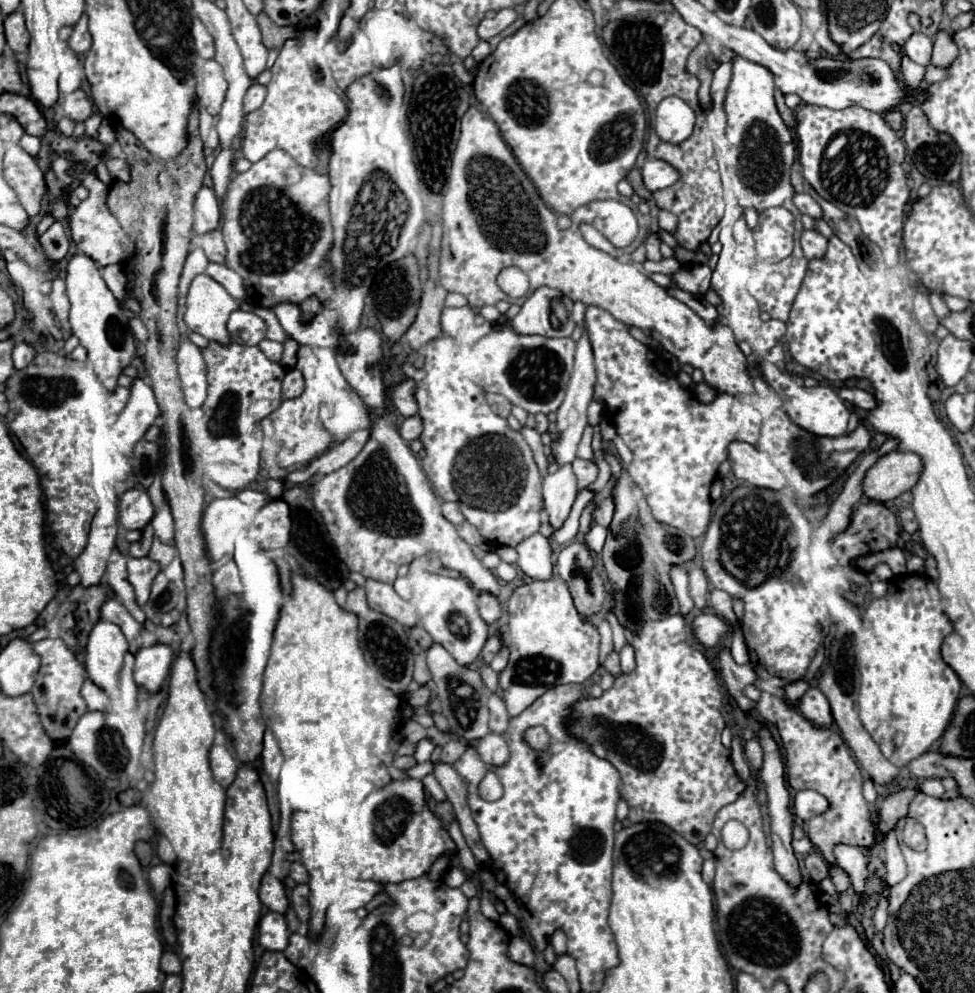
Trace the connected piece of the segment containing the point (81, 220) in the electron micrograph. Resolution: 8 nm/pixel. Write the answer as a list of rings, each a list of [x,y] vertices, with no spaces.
[[[89,170],[83,174],[81,186],[85,186],[89,190],[89,198],[85,202],[81,202],[73,214],[69,216],[69,228],[71,228],[71,238],[77,244],[77,250],[95,258],[95,262],[99,266],[107,266],[107,264],[121,264],[127,258],[131,258],[135,244],[129,238],[129,234],[119,226],[119,222],[115,220],[115,216],[111,216],[111,212],[107,210],[105,198],[109,192],[109,186],[105,182],[101,182],[95,174],[95,170]]]

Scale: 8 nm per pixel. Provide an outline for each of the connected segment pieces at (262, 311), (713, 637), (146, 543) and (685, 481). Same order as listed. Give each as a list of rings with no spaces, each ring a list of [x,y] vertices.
[[[257,306],[257,308],[255,308],[255,314],[257,314],[257,316],[261,316],[261,318],[265,320],[265,324],[267,324],[267,338],[269,338],[269,340],[283,342],[283,340],[287,338],[287,334],[283,332],[283,328],[279,326],[279,322],[277,322],[275,314],[273,314],[269,308]]]
[[[699,614],[693,622],[691,622],[691,630],[693,630],[693,638],[695,642],[703,644],[705,648],[713,648],[721,634],[729,630],[727,622],[723,618],[719,618],[717,614]]]
[[[149,524],[149,526],[143,530],[141,540],[137,540],[137,542],[133,542],[133,544],[129,546],[129,556],[133,556],[133,558],[143,558],[143,556],[147,556],[147,554],[149,554],[149,548],[151,548],[151,540],[153,540],[153,526]]]
[[[587,306],[585,330],[595,354],[595,400],[607,404],[609,420],[633,452],[629,476],[643,490],[659,522],[679,528],[691,538],[703,536],[711,520],[709,490],[719,464],[727,460],[727,446],[733,440],[757,444],[761,412],[731,394],[717,394],[707,408],[679,386],[675,372],[653,348],[635,340],[627,326],[603,308]]]

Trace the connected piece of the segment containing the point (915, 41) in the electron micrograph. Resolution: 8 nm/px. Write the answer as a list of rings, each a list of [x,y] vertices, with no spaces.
[[[915,32],[905,44],[905,56],[921,66],[927,66],[931,62],[931,50],[933,50],[933,40],[921,32]]]

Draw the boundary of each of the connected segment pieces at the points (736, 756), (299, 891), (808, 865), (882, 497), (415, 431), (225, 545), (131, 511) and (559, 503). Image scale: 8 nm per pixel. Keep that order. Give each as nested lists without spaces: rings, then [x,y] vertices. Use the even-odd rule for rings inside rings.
[[[733,736],[733,744],[731,744],[731,762],[739,774],[741,780],[747,780],[751,770],[749,770],[749,764],[743,756],[743,744],[741,744],[741,738],[739,736]]]
[[[297,884],[291,892],[291,906],[299,918],[299,922],[309,922],[309,888],[305,884]]]
[[[811,852],[811,854],[805,858],[803,864],[805,864],[805,870],[807,870],[807,874],[811,876],[813,882],[821,882],[823,878],[829,876],[829,868],[827,868],[825,860],[823,860],[817,852]]]
[[[889,452],[865,472],[863,494],[875,502],[889,502],[915,486],[919,470],[921,462],[917,454]]]
[[[409,416],[409,418],[405,418],[403,424],[399,426],[399,434],[401,434],[401,438],[407,440],[407,442],[419,438],[421,430],[423,430],[423,428],[421,428],[421,422],[419,422],[419,416]]]
[[[235,496],[213,500],[201,518],[201,530],[209,558],[221,560],[235,550],[235,538],[241,530],[253,524],[253,510]]]
[[[127,490],[119,498],[119,524],[125,530],[143,530],[153,518],[153,504],[145,490]]]
[[[569,464],[543,478],[545,512],[549,514],[549,524],[555,530],[559,530],[567,520],[575,496],[577,496],[577,482]]]

